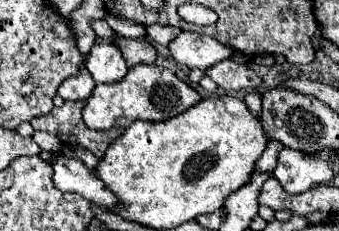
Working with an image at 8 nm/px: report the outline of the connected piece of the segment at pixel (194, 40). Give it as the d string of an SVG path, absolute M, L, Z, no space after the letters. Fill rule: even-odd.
M180 32L176 40L168 44L168 50L178 64L200 70L206 70L214 66L214 62L226 60L232 54L228 46L222 46L220 42L214 42L214 38L198 32Z

